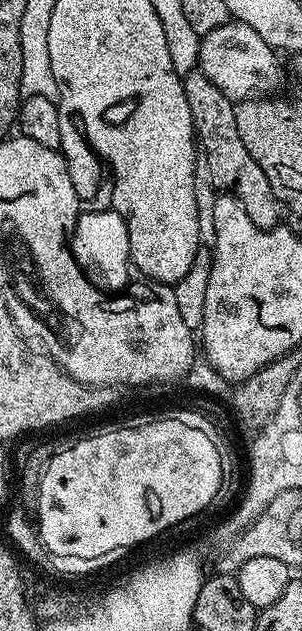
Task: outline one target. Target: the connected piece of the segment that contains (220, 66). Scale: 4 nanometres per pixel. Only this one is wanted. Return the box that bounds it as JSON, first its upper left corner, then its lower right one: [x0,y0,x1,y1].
[197,22,282,102]

